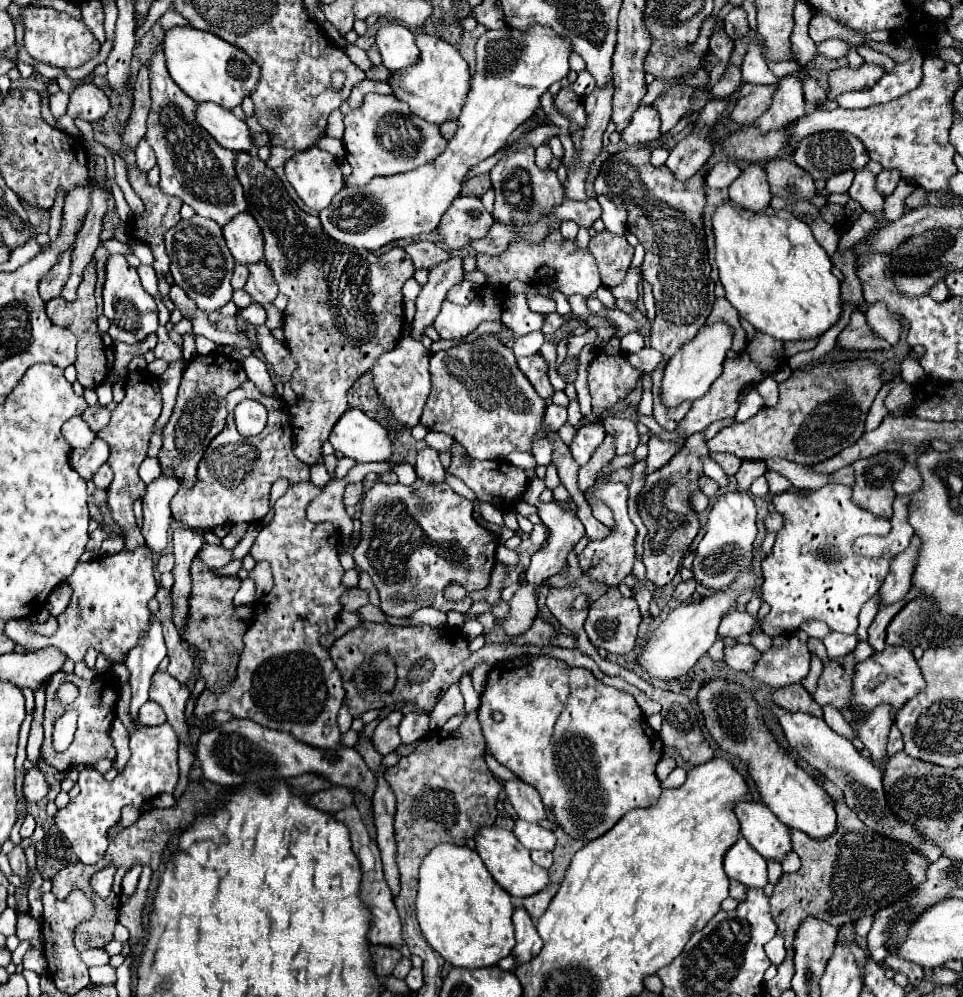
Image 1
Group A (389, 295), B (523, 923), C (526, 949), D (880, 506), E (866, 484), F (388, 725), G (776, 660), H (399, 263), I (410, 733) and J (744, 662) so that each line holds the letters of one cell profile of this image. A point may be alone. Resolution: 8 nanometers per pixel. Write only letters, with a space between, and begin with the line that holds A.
A H
B C
D E
F
G
I
J

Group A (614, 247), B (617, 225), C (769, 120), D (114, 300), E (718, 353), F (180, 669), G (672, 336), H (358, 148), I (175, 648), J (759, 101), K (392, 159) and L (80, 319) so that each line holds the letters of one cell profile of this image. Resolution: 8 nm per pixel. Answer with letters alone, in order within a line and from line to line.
A
B
C
D
E
F I
G
H K
J
L

